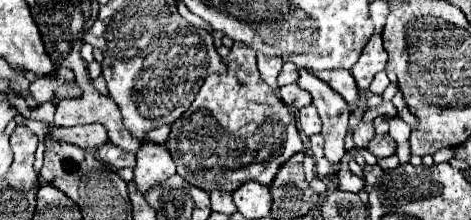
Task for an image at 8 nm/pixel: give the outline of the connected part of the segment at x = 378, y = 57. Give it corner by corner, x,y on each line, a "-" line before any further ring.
373,35
369,45
367,45
367,49
359,57
357,65
353,65
353,69
351,69
353,79
357,83
357,89
361,93
367,91
371,81
373,81
373,77
379,71
385,71
385,67
387,67
387,51
381,45
381,35

